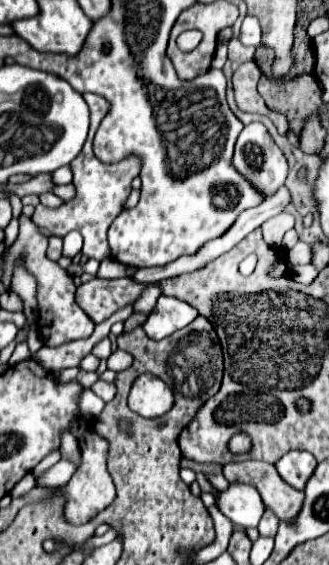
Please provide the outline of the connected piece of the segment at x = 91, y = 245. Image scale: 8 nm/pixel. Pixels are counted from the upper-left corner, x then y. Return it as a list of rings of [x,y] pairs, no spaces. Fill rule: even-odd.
[[[84,93],[84,99],[90,107],[90,133],[88,133],[86,145],[80,151],[78,159],[74,159],[74,163],[70,163],[70,169],[74,173],[72,183],[76,187],[76,195],[74,195],[74,199],[62,203],[60,207],[54,207],[54,209],[44,207],[44,205],[36,205],[32,221],[40,227],[46,227],[48,231],[52,231],[58,237],[64,237],[70,231],[80,231],[84,237],[84,255],[94,257],[98,261],[104,261],[110,257],[106,231],[108,231],[112,219],[116,219],[116,215],[122,211],[122,203],[128,199],[128,195],[132,191],[132,179],[140,175],[140,161],[142,159],[138,159],[138,155],[130,155],[118,163],[102,163],[94,155],[92,139],[96,135],[100,121],[106,117],[110,103],[106,103],[104,97],[98,97],[94,93]]]

